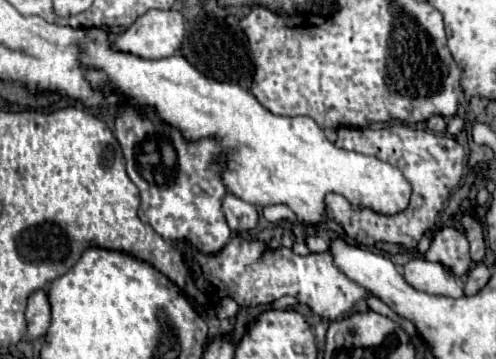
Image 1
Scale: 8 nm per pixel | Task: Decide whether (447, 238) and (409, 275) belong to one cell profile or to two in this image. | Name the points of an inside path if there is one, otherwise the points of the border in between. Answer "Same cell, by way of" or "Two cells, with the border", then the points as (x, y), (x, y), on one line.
Two cells, with the border (425, 256), (425, 258), (428, 261), (444, 265), (444, 267), (447, 267), (450, 271), (452, 271), (452, 273), (457, 278), (461, 280)

